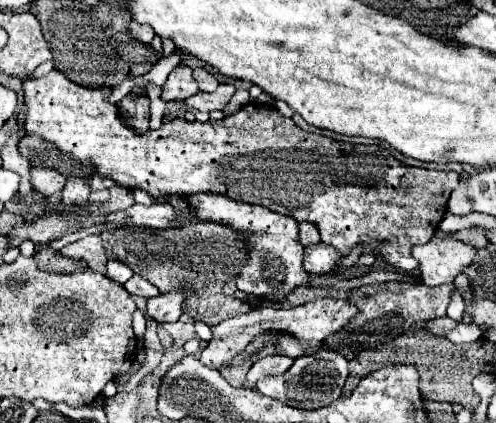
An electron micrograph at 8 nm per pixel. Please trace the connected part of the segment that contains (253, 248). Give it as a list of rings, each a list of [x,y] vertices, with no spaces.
[[[193,194],[187,200],[197,208],[197,216],[201,220],[229,224],[249,234],[249,260],[237,276],[237,288],[241,292],[251,294],[259,300],[283,300],[295,288],[309,284],[309,272],[303,268],[305,248],[299,242],[299,222],[295,218],[277,214],[265,206],[243,204],[217,194]]]

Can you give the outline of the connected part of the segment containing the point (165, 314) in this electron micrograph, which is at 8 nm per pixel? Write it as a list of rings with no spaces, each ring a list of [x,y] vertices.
[[[189,284],[179,286],[173,292],[159,294],[147,300],[147,312],[151,318],[155,318],[159,324],[163,322],[177,322],[183,314],[183,302],[189,294]]]

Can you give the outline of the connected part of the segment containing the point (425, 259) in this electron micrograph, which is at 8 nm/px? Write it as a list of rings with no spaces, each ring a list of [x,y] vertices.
[[[437,234],[425,242],[413,246],[413,258],[419,262],[419,278],[427,286],[451,284],[463,268],[475,258],[475,248],[455,240],[453,236],[439,238]]]

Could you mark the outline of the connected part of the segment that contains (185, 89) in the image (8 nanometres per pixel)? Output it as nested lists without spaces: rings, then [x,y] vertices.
[[[177,66],[169,74],[169,78],[161,86],[161,90],[163,90],[161,98],[167,100],[167,102],[169,100],[185,100],[185,98],[189,98],[189,96],[193,96],[193,94],[199,92],[197,82],[195,82],[193,72],[191,72],[189,66]]]

